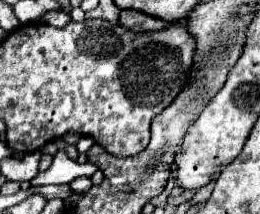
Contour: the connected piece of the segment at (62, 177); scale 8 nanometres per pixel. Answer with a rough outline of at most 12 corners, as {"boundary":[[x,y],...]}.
{"boundary":[[56,140],[54,172],[36,174],[30,184],[70,184],[78,176],[92,176],[90,162],[78,164],[64,154],[64,140]]}

